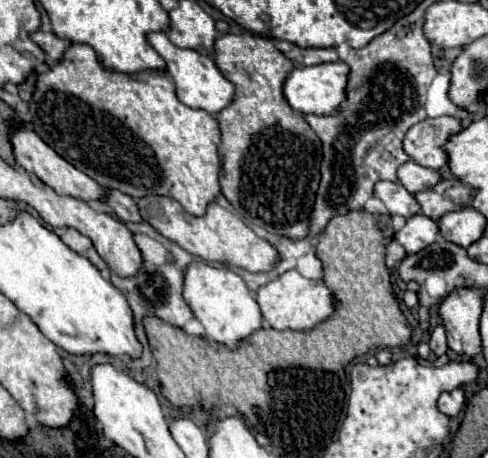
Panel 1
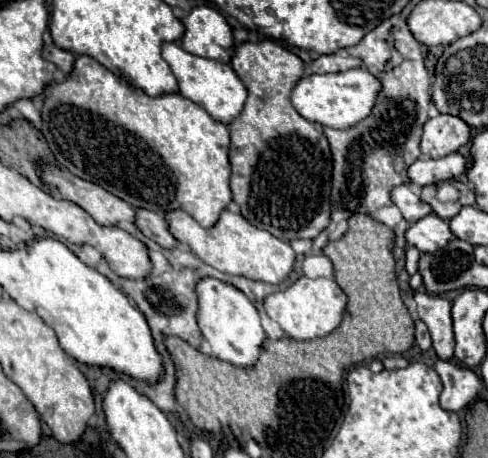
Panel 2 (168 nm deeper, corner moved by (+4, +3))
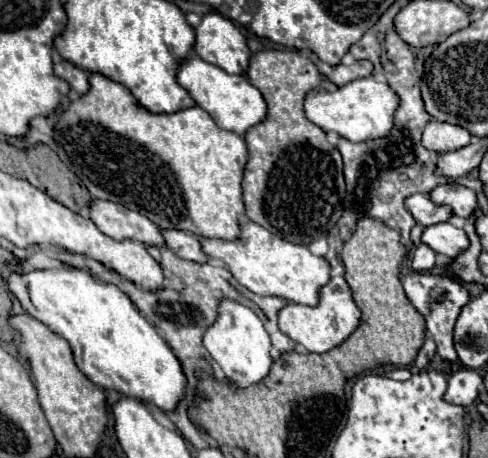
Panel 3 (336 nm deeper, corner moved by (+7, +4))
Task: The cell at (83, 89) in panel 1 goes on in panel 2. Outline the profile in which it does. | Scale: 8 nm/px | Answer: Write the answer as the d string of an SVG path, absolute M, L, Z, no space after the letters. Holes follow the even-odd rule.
M79 55L65 81L51 83L47 87L41 117L41 133L45 135L59 165L81 179L97 183L99 187L127 201L131 207L145 207L159 215L163 215L161 211L165 209L183 209L199 225L211 227L231 201L231 167L227 159L229 129L179 91L149 97L143 89L129 85L95 59Z

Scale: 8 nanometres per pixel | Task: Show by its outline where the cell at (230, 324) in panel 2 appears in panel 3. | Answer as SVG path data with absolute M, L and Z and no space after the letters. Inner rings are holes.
M224 300L218 310L216 322L204 334L204 348L220 364L226 378L238 388L248 388L264 380L272 366L270 356L270 336L262 326L262 320L246 306L238 302Z

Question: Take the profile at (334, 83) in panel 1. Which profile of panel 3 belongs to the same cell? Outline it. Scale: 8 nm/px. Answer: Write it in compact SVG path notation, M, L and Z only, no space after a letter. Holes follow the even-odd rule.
M360 78L334 92L310 92L304 102L304 112L306 118L320 126L324 132L336 132L350 142L364 142L388 136L388 132L394 128L394 112L398 104L400 100L388 84L376 82L374 78Z

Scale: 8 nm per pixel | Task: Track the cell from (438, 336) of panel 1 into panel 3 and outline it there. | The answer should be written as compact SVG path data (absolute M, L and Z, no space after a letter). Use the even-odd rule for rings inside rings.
M412 272L408 276L404 276L402 280L406 296L410 298L410 302L414 304L414 308L424 316L426 324L428 324L428 336L436 342L438 354L444 360L456 360L456 350L454 350L454 340L452 340L452 332L454 332L454 324L456 318L460 316L462 306L466 306L470 302L470 294L468 290L456 282L454 278L448 276L436 276L430 272Z

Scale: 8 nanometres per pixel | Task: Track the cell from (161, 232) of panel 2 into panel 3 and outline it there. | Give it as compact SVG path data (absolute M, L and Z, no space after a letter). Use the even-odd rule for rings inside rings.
M164 230L162 234L164 234L164 240L166 240L166 246L176 256L192 260L192 262L200 262L200 264L208 262L208 256L204 254L204 250L200 246L200 240L194 234L180 232L180 230Z

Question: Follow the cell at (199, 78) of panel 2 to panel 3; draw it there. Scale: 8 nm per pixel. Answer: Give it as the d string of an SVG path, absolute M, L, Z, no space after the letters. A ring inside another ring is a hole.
M196 54L186 58L180 64L178 84L190 92L190 96L196 100L196 104L200 108L204 108L222 130L244 136L252 126L262 124L266 120L268 106L266 106L260 90L256 86L252 86L246 76L232 76L232 74L224 72L222 68L216 68L214 64L200 60L200 56L196 56Z

